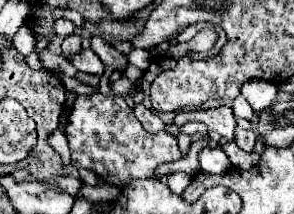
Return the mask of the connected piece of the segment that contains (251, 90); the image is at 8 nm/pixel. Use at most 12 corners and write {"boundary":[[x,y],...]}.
{"boundary":[[247,80],[241,94],[255,112],[275,100],[277,86]]}

